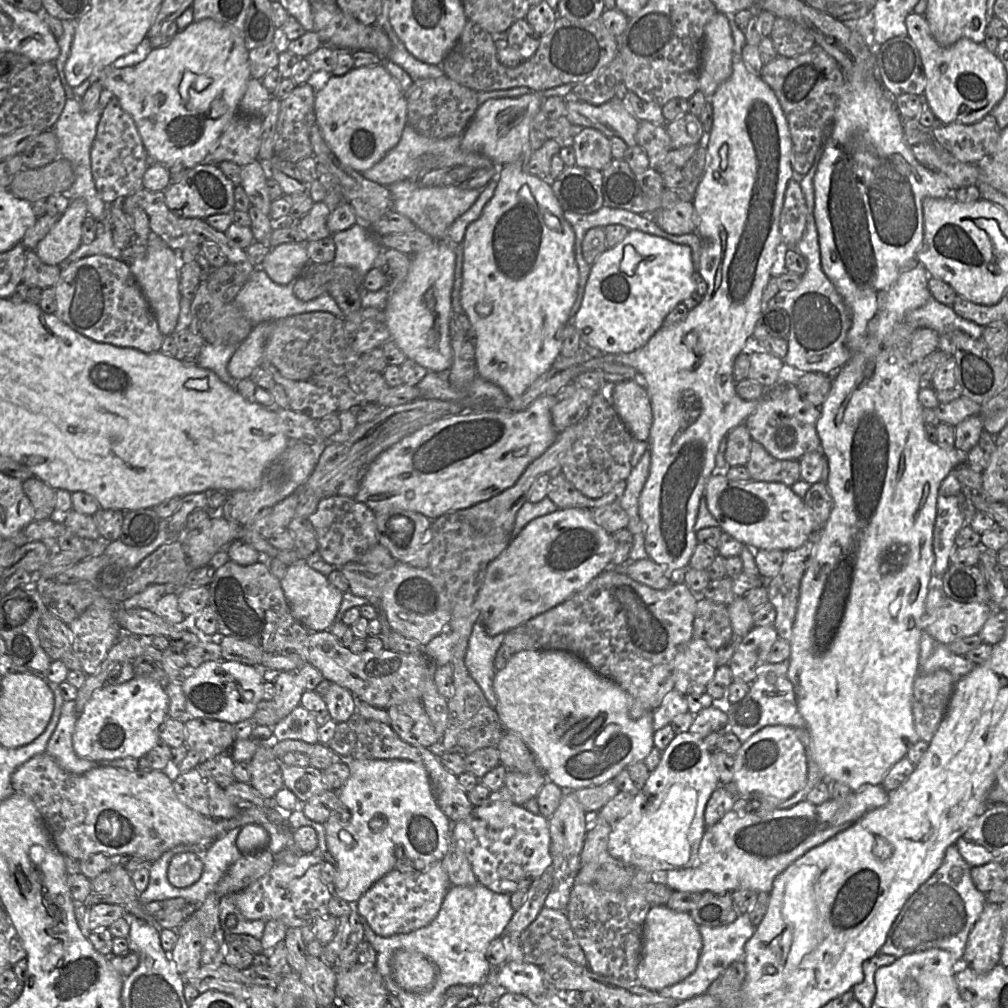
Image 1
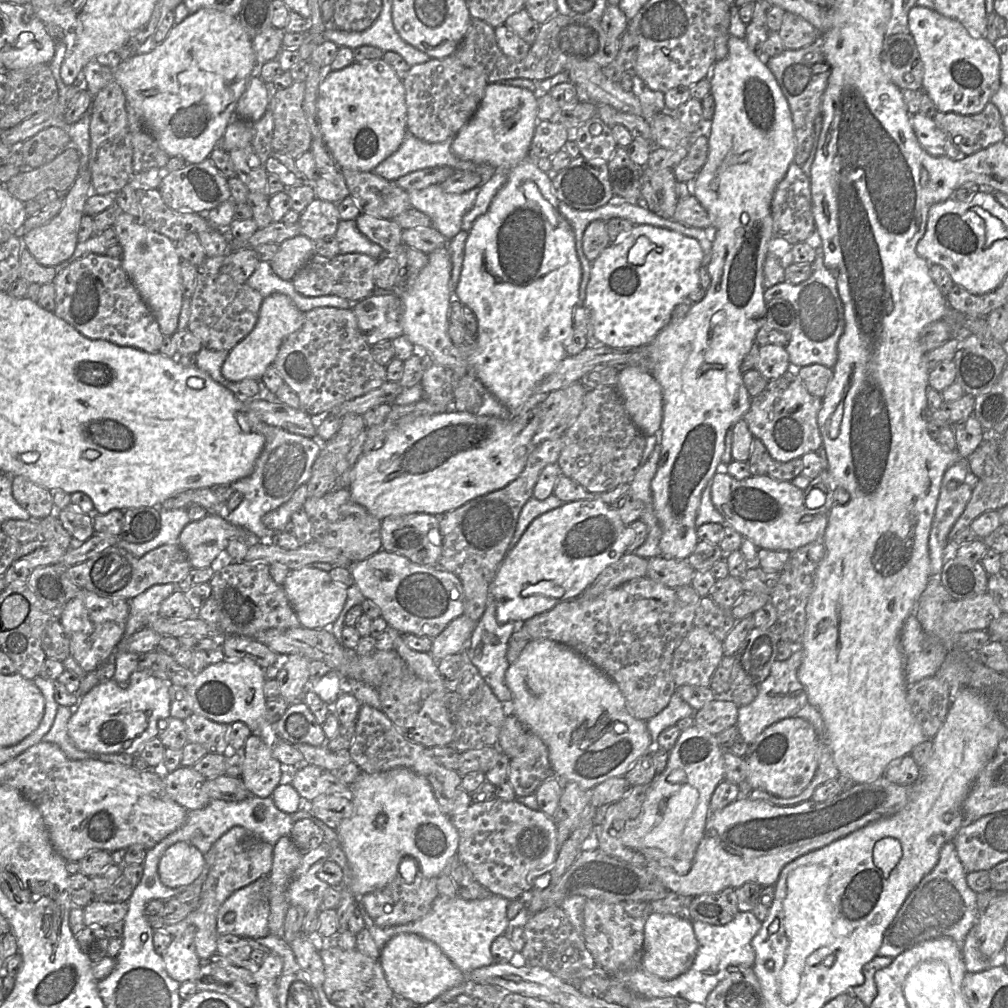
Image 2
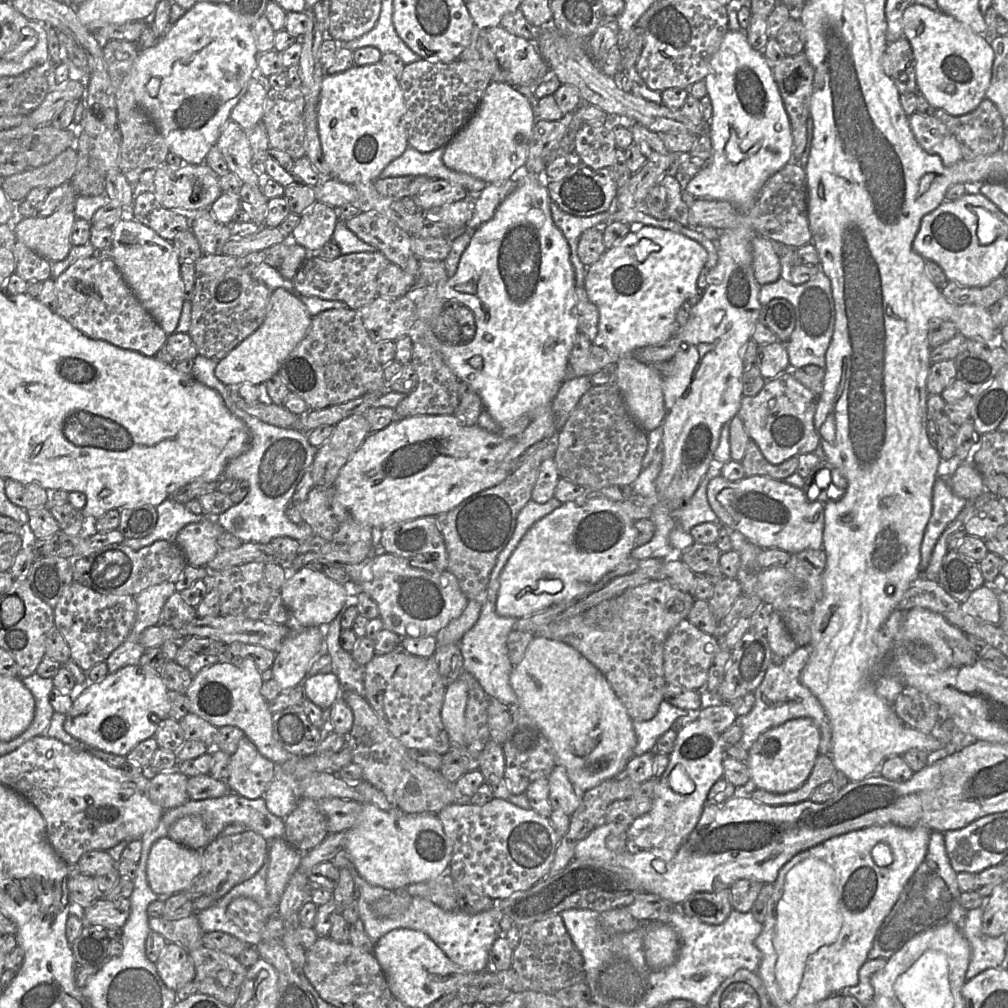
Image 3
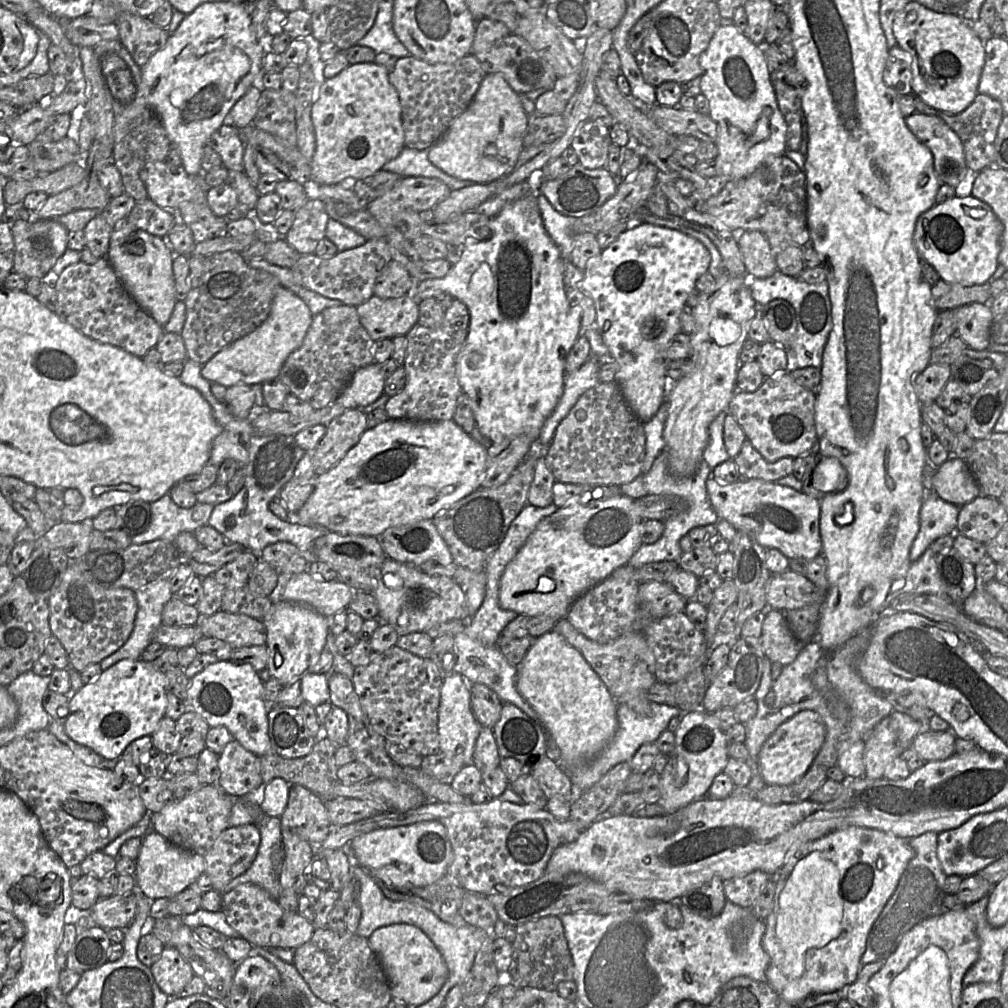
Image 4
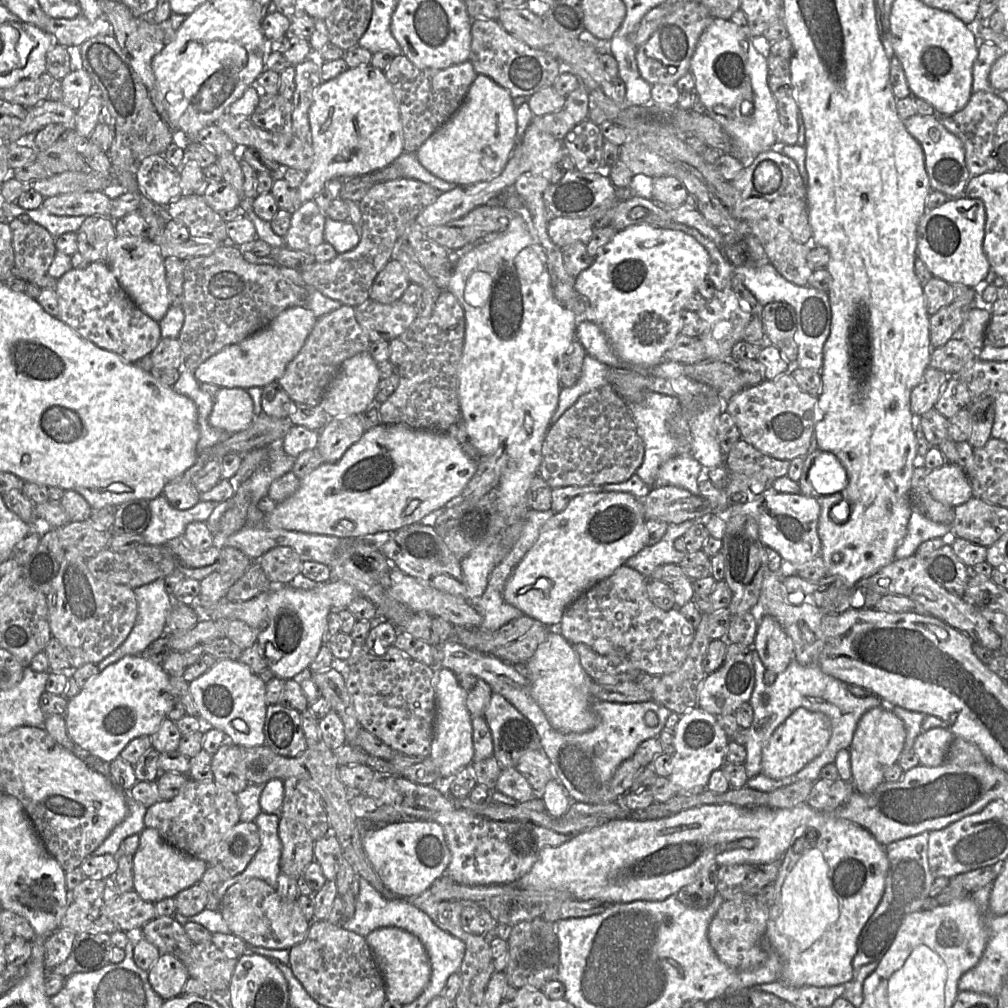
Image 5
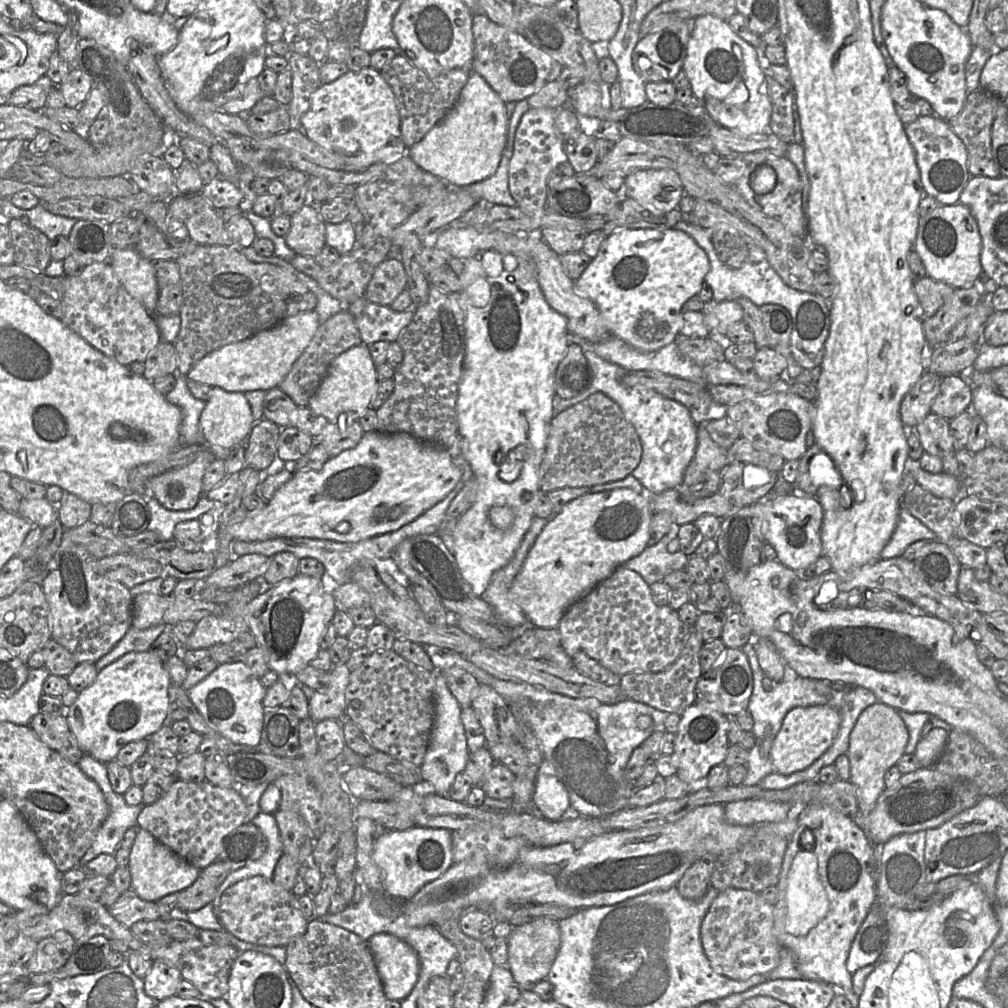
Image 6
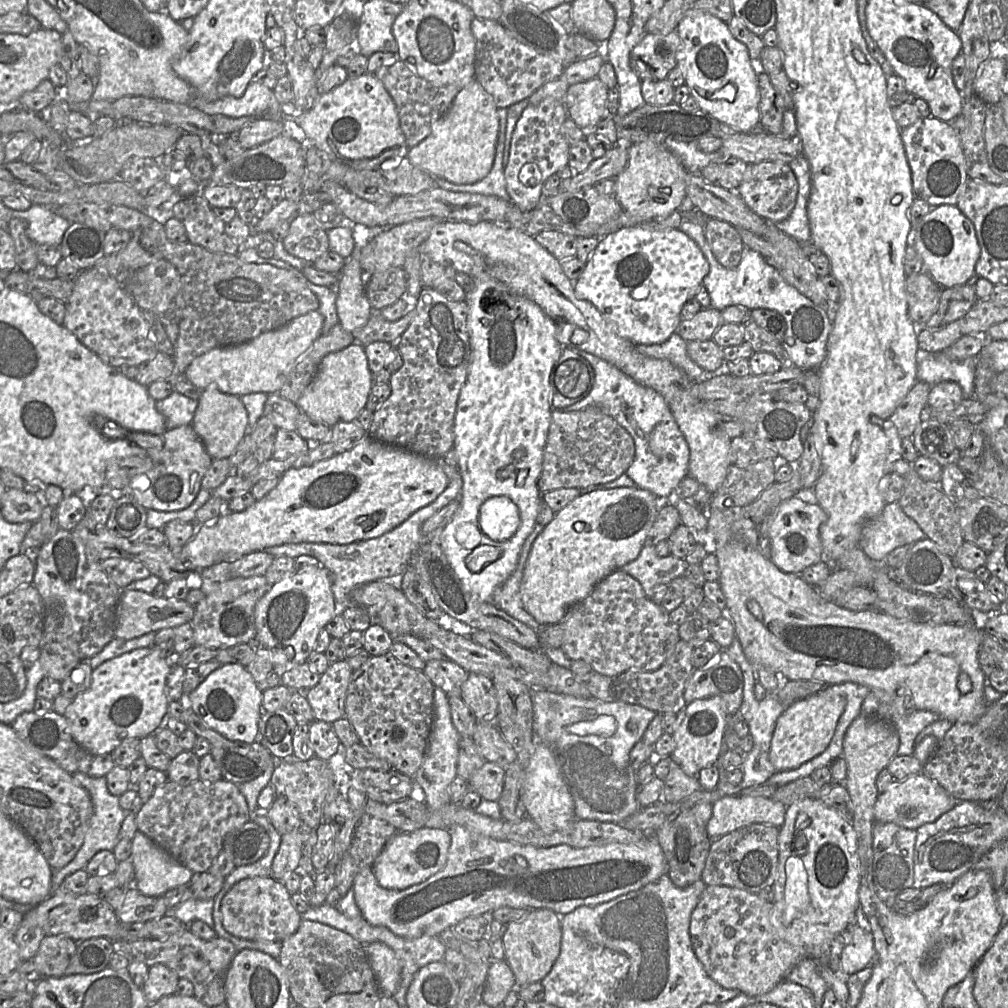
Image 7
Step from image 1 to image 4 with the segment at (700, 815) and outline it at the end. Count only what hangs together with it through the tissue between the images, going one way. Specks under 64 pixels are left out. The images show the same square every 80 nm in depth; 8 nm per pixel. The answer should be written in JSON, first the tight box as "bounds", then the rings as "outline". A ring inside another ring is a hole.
{"bounds":[657,710,729,814],"outline":[[[704,710],[684,714],[674,736],[674,749],[669,754],[669,761],[662,773],[659,774],[661,795],[657,803],[664,809],[665,814],[672,814],[706,797],[713,779],[724,771],[729,759],[725,732],[717,726],[710,713]]]}

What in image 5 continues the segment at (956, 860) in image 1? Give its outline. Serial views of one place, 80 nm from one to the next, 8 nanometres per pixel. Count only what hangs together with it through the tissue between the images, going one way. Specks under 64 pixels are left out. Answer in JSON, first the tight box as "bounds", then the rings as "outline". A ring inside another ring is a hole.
{"bounds":[852,831,938,971],"outline":[[[924,831],[885,846],[889,860],[885,889],[881,901],[858,937],[857,953],[852,960],[855,971],[863,965],[879,961],[885,955],[906,916],[914,912],[932,909],[938,905],[935,898],[929,895],[936,878],[929,868],[928,840],[929,832]]]}

